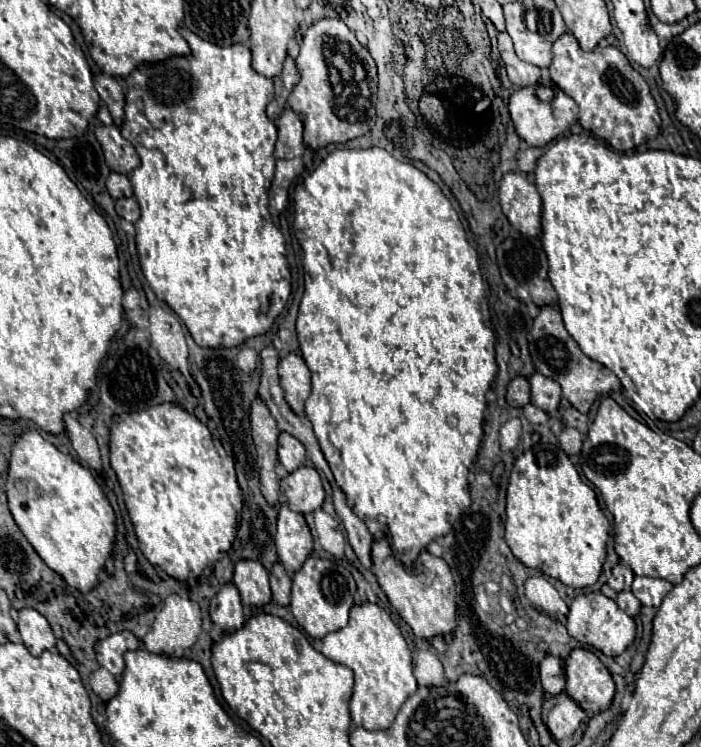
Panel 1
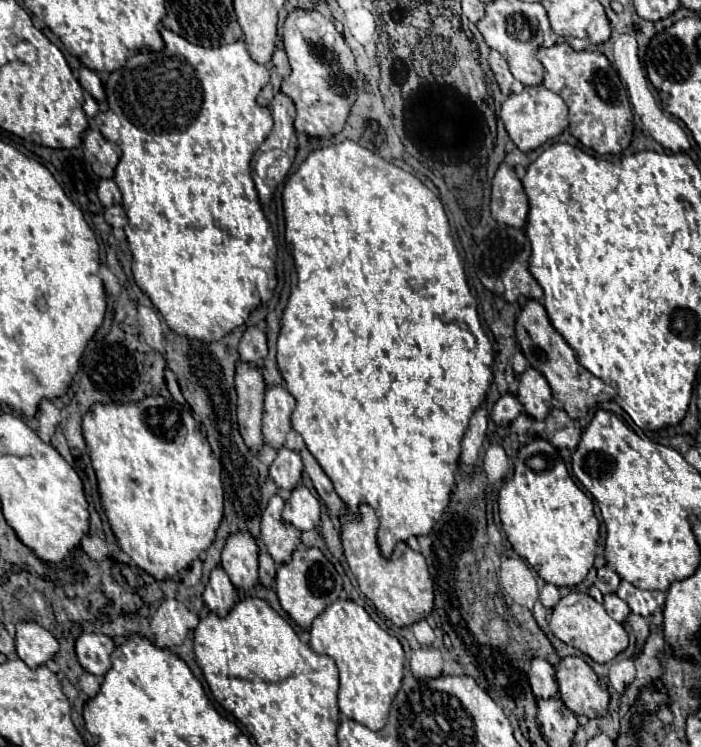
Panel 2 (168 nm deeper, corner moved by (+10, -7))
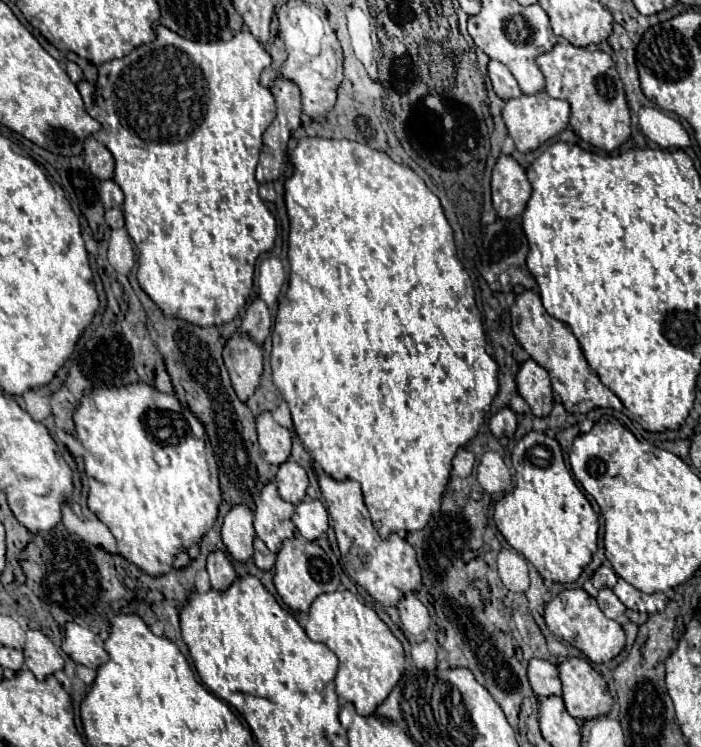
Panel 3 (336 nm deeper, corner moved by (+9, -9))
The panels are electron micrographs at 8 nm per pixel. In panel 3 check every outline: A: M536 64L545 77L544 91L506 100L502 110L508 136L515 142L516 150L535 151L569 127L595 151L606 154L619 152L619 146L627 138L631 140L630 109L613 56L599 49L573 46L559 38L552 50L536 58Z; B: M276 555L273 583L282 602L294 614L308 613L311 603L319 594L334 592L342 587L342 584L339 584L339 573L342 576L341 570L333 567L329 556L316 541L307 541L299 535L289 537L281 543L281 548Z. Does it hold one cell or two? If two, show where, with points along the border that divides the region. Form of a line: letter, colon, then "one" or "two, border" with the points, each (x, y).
A: two, border (543, 91), (546, 91), (552, 97), (564, 99), (568, 103), (569, 126)
B: one

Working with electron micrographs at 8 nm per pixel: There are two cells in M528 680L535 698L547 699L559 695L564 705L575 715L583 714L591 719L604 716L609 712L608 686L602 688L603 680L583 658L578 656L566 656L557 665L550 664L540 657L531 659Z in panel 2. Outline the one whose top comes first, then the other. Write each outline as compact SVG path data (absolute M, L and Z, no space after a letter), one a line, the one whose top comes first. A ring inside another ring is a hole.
M566 656L555 665L559 698L575 715L597 718L609 712L609 689L583 658Z
M544 658L531 659L528 680L532 692L537 699L553 698L559 695L559 686L556 681L555 665Z

